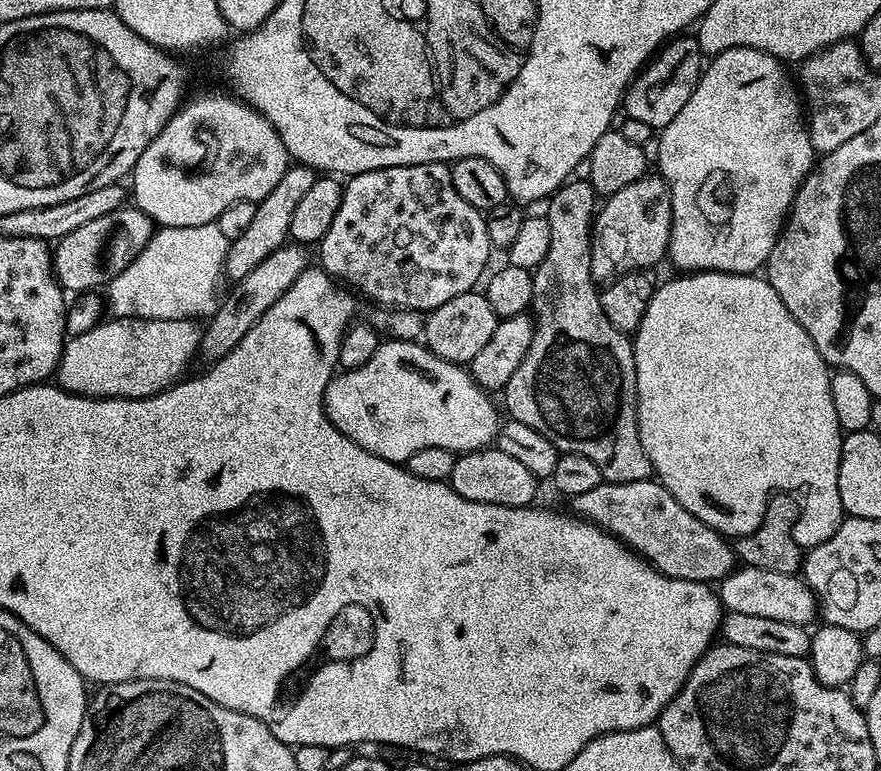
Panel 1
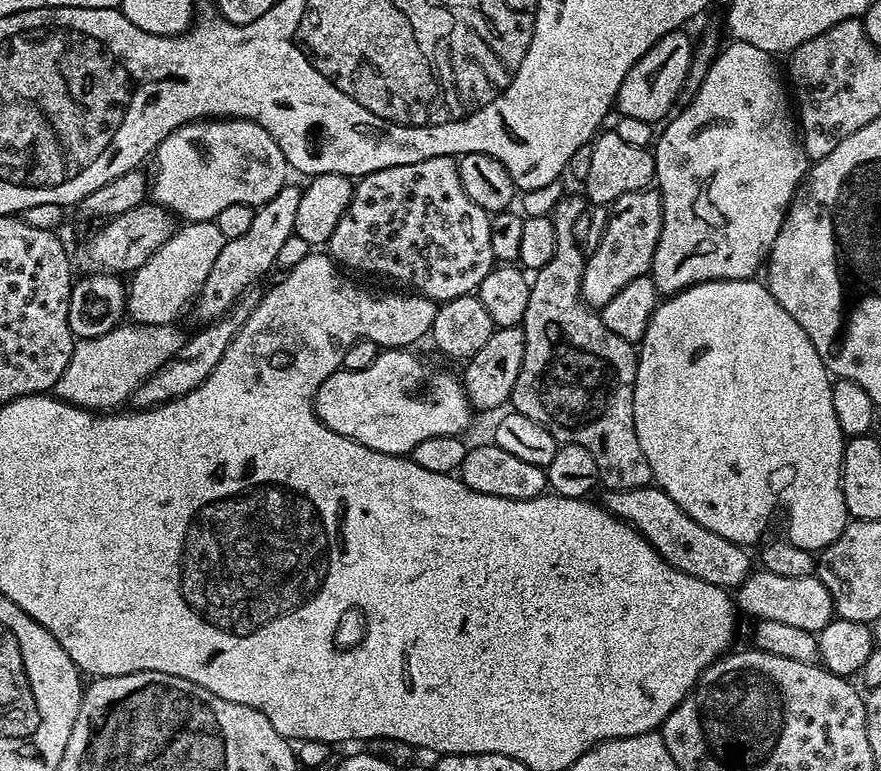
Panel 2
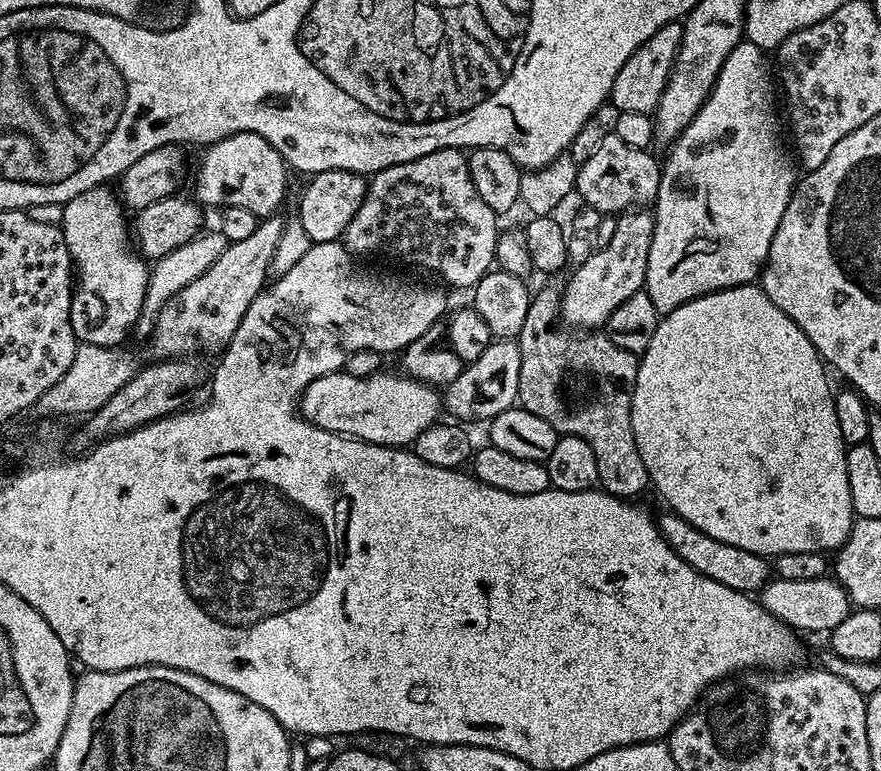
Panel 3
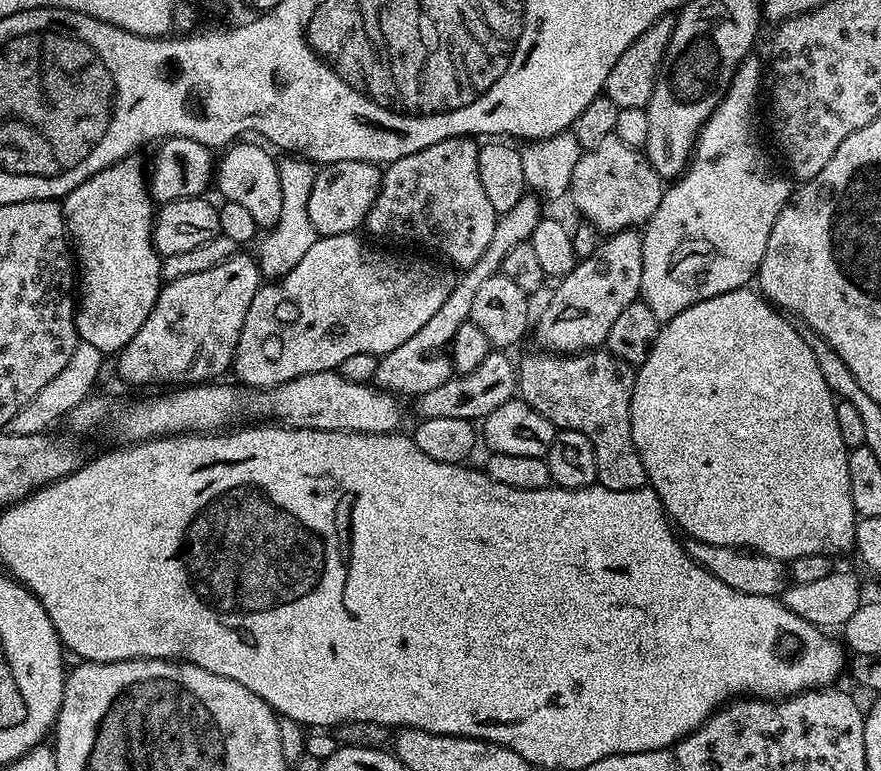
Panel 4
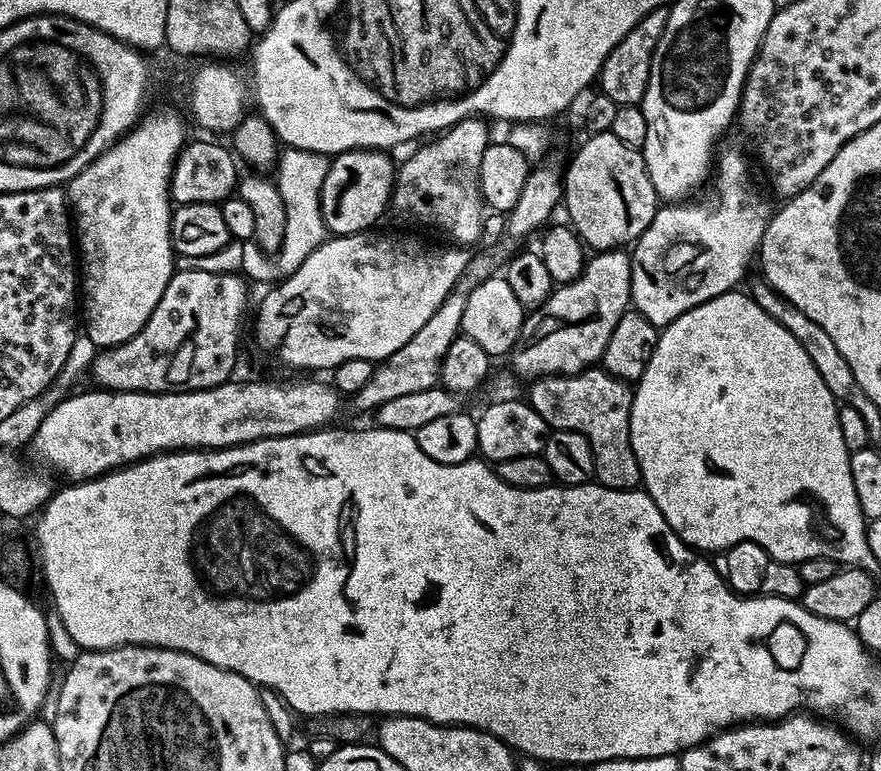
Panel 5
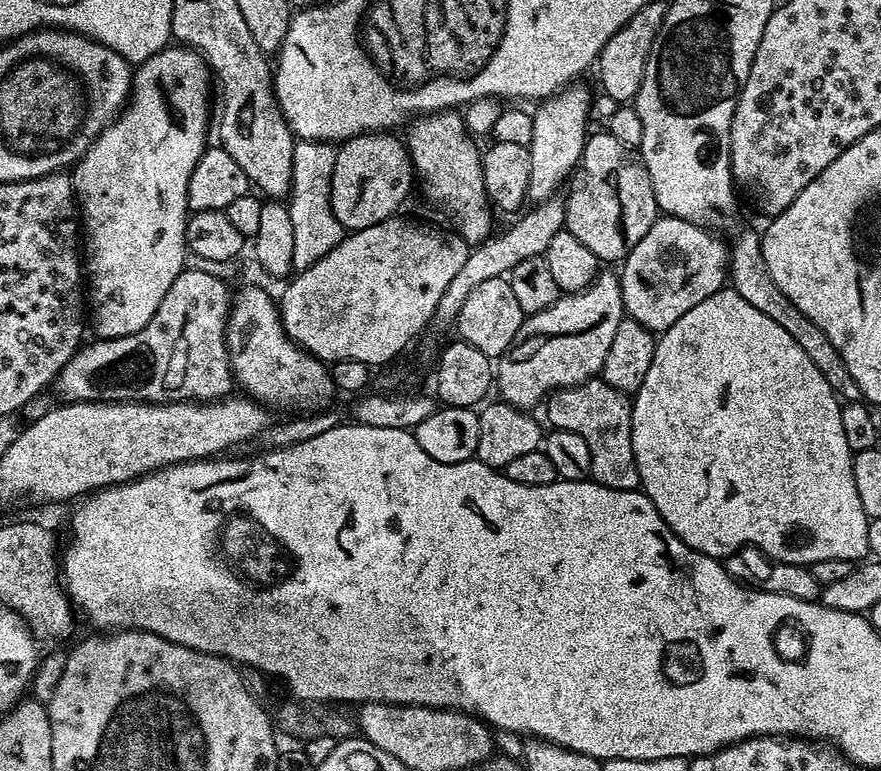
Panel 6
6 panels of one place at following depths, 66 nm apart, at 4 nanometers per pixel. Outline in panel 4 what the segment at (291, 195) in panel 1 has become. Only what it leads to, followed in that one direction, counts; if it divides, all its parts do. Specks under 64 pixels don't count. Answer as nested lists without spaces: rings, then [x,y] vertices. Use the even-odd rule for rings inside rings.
[[[237,254],[231,256],[229,260],[224,260],[218,266],[210,266],[210,270],[198,270],[194,274],[184,273],[176,280],[168,280],[167,283],[161,287],[158,298],[154,302],[154,310],[150,310],[150,318],[146,318],[146,322],[142,322],[142,330],[138,330],[138,334],[134,334],[134,338],[120,353],[118,360],[120,360],[120,376],[128,384],[174,384],[170,386],[184,386],[184,385],[198,385],[207,384],[215,381],[224,371],[233,367],[236,359],[236,347],[238,346],[238,338],[240,331],[244,329],[246,322],[246,310],[250,310],[250,302],[254,302],[254,294],[259,290],[262,283],[259,266],[257,261],[251,255],[243,256]]]

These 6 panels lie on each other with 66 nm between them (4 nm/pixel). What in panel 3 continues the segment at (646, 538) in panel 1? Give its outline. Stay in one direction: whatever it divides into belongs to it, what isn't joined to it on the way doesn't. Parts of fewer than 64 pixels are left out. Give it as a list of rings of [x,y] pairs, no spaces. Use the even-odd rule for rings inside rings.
[[[667,514],[659,517],[660,532],[666,538],[670,550],[686,562],[686,566],[694,566],[698,574],[706,574],[706,578],[714,578],[714,582],[722,582],[722,586],[730,586],[730,590],[759,593],[760,589],[770,579],[770,564],[765,557],[754,554],[750,550],[742,550],[738,546],[730,546],[710,538],[710,534],[702,534],[690,522],[686,522],[681,516]]]

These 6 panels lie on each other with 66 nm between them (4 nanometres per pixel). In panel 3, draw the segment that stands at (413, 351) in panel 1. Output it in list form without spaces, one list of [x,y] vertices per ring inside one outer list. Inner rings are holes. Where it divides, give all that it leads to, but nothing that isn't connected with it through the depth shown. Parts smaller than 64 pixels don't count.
[[[341,370],[325,376],[315,376],[304,387],[304,394],[298,401],[299,411],[304,419],[314,426],[337,432],[339,436],[364,440],[367,444],[385,444],[391,448],[415,445],[418,434],[422,434],[422,430],[426,430],[441,419],[442,396],[433,385],[424,384],[421,380],[415,380],[413,376],[396,372],[381,370],[366,378],[358,378],[354,374]]]

